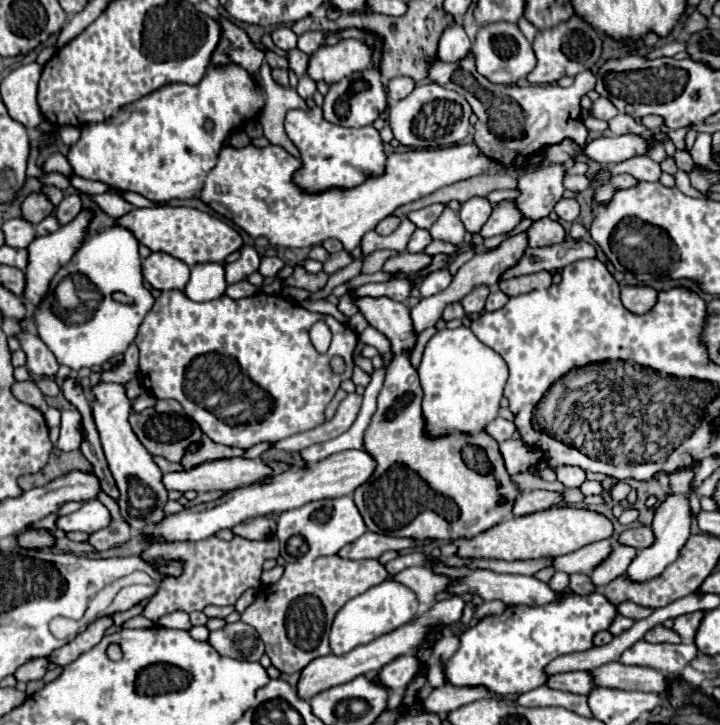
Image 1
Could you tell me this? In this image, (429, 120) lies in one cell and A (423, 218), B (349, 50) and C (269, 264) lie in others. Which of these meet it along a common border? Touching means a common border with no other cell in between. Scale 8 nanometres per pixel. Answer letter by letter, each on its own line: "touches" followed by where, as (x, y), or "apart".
A: apart
B: apart
C: apart

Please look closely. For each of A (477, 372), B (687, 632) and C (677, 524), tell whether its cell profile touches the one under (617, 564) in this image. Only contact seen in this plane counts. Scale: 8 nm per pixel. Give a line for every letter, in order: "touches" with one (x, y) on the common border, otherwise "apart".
A: apart
B: apart
C: touches (630, 563)

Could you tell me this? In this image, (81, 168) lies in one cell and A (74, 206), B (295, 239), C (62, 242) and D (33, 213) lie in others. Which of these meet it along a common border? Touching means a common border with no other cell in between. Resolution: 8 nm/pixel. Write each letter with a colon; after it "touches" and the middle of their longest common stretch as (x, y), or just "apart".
A: apart
B: touches (211, 168)
C: apart
D: apart

